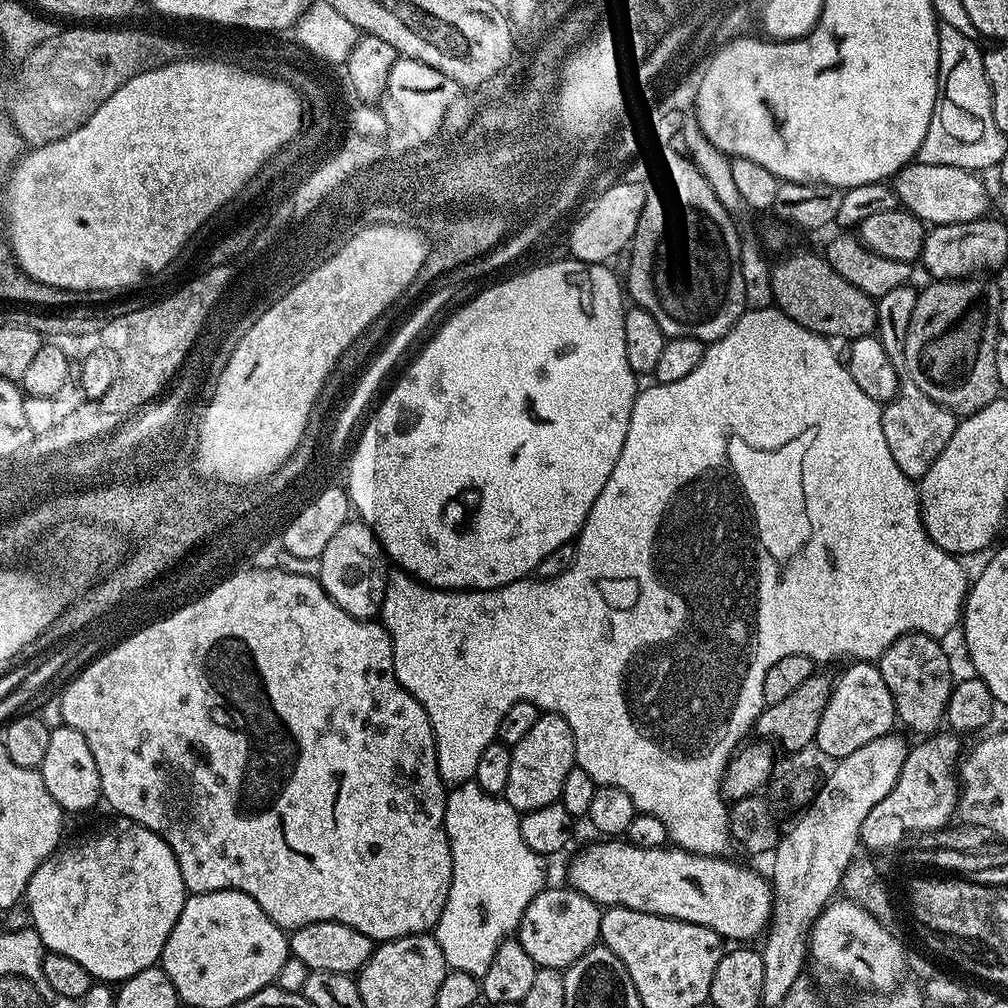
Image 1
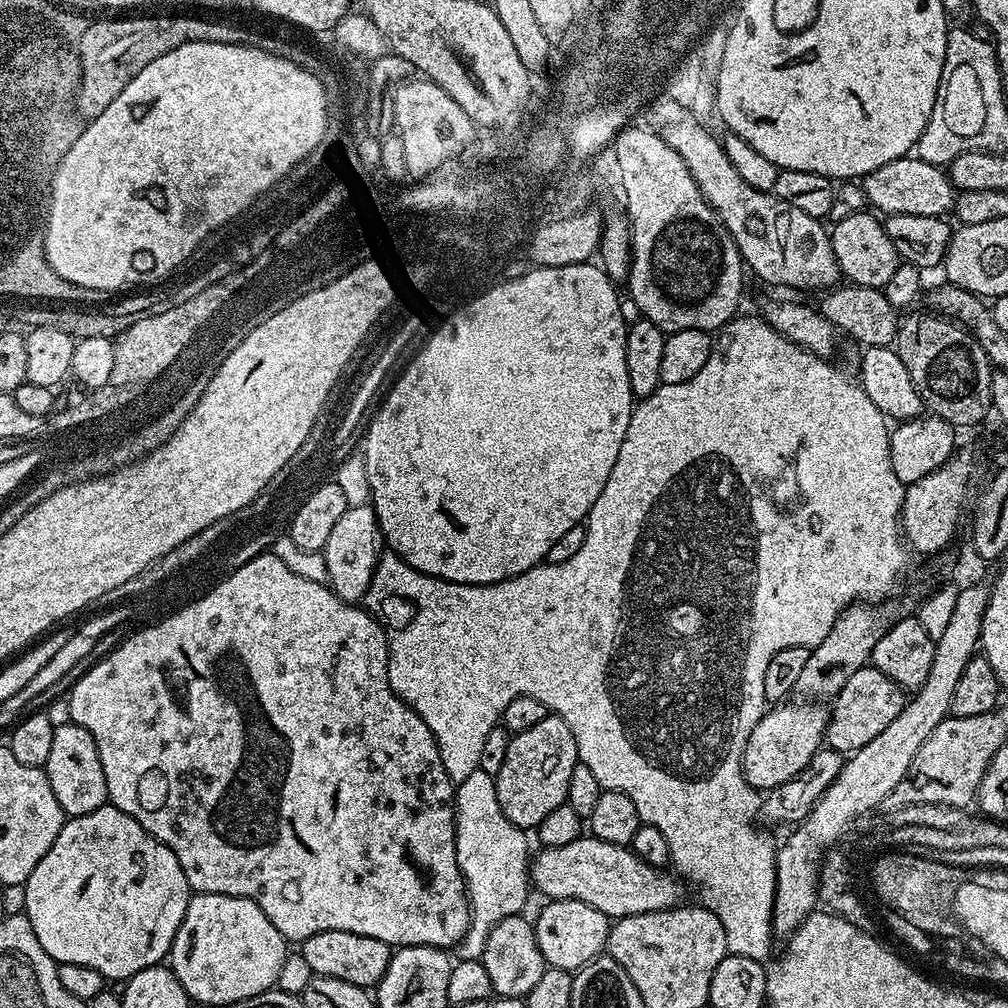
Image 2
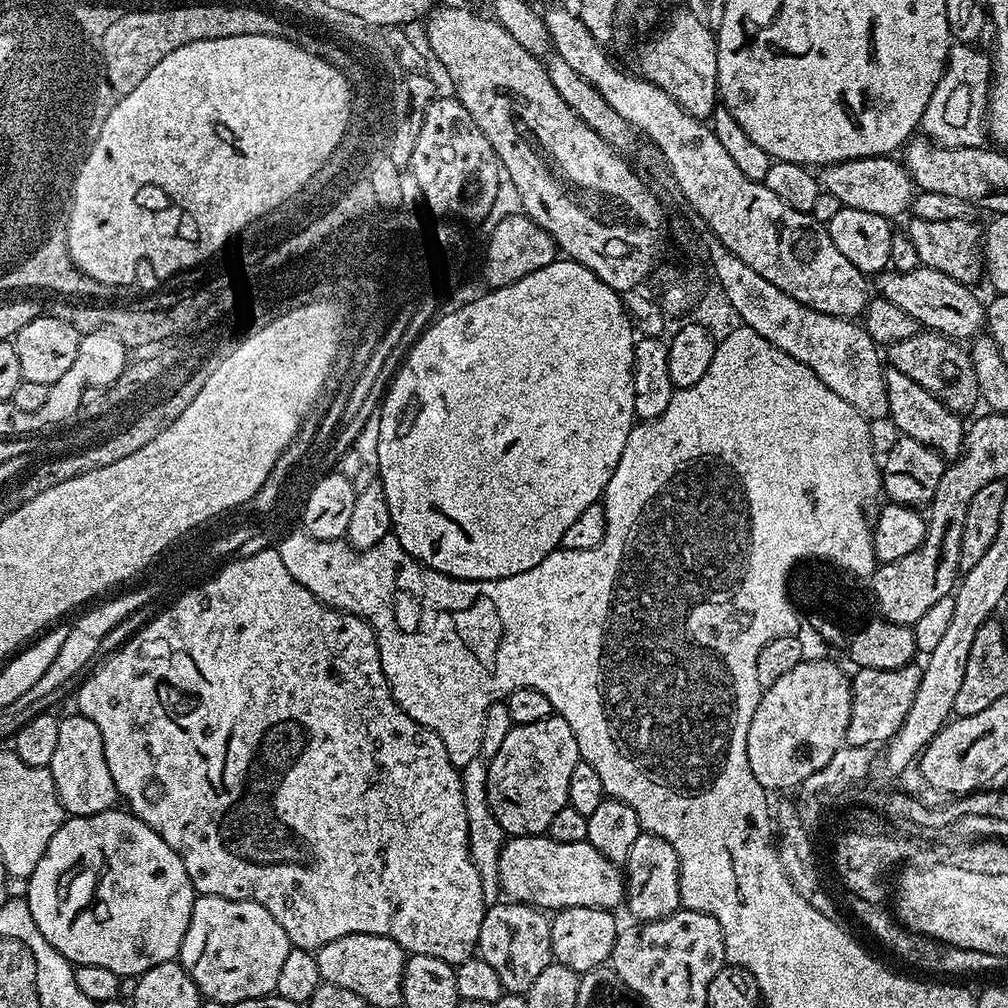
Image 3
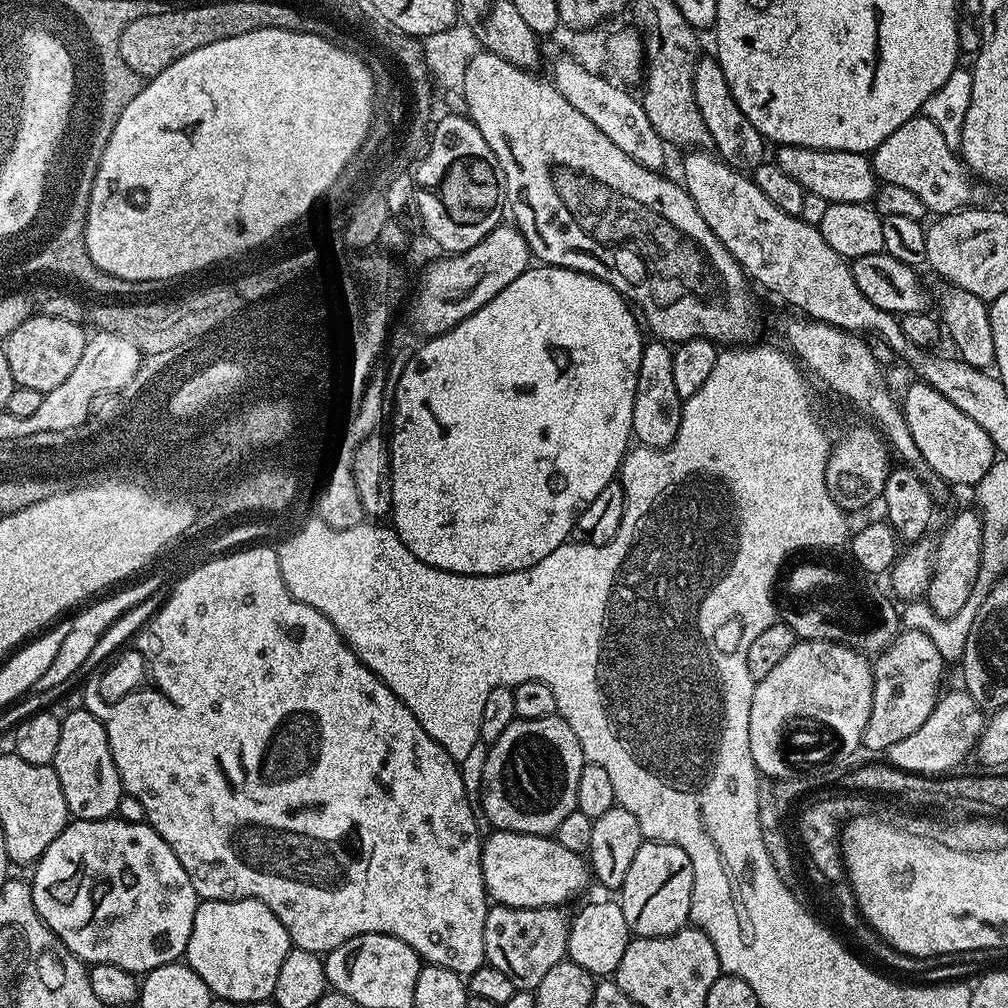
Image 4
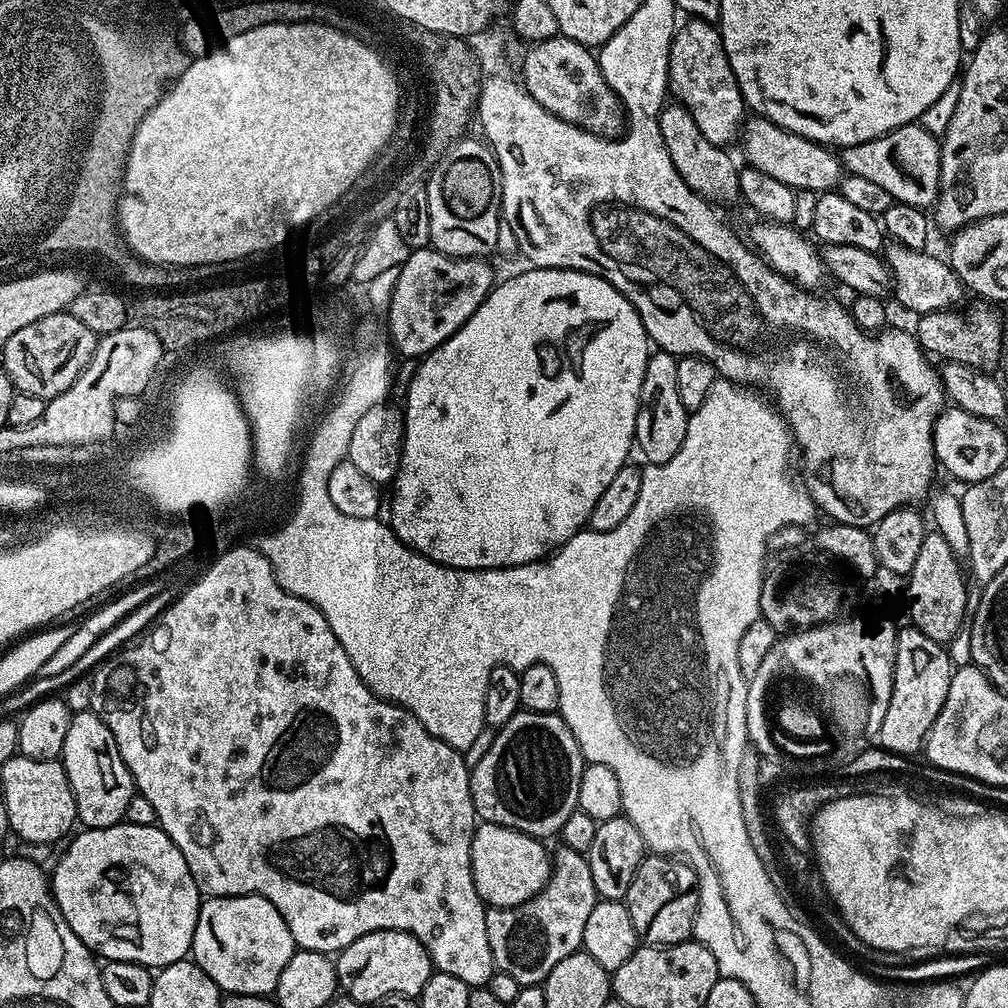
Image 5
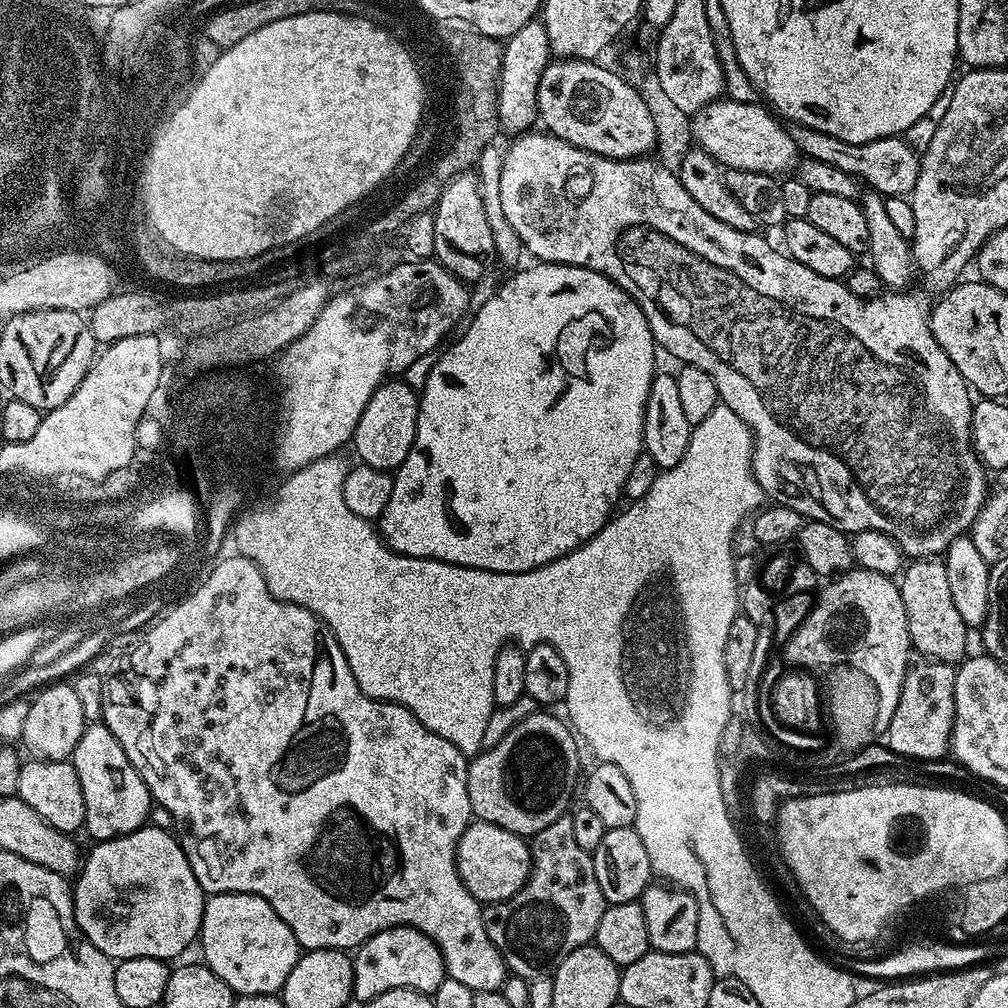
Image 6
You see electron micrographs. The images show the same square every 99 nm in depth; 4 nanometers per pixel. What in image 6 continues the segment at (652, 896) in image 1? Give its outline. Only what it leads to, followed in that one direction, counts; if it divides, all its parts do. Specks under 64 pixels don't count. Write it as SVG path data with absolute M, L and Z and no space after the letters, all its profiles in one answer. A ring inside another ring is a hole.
M473 819L468 829L460 835L460 841L456 847L456 869L466 890L470 890L475 900L480 901L484 906L497 904L510 899L514 894L518 894L518 890L522 890L532 869L532 849L525 837L514 834L510 830L502 830L502 826L494 826L485 820Z

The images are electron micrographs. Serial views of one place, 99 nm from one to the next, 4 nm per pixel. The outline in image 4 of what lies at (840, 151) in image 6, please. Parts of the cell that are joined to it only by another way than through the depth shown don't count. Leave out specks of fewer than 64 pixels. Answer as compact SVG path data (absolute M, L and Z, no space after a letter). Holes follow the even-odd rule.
M923 114L902 122L902 126L898 126L898 130L890 134L890 138L883 140L870 153L870 159L877 181L902 186L905 190L918 194L929 213L937 217L959 212L961 208L989 203L989 189L983 183L974 182L964 161L948 145L946 138L942 138L942 130L938 130L938 126L934 126L934 122L930 122L930 118Z

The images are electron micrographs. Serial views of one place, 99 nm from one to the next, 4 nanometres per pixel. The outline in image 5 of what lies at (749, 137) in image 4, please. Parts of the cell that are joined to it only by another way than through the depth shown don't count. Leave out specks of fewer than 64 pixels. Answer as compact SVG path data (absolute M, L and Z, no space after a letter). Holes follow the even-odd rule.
M688 18L677 27L676 36L670 46L670 66L668 67L668 86L671 95L686 109L698 125L698 130L710 138L710 142L721 146L732 146L728 144L737 143L741 135L746 119L746 105L738 82L734 78L734 70L730 70L730 58L726 58L724 43L720 37L719 27L707 20Z

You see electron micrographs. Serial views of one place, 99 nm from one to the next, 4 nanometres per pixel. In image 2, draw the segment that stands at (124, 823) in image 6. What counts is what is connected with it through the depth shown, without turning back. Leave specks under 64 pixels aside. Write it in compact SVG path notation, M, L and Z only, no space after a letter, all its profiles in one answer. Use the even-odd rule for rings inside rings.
M68 723L54 727L54 743L50 746L50 758L43 769L48 774L50 790L54 790L54 798L58 798L65 817L90 814L109 803L106 774L102 774L98 746L82 726Z

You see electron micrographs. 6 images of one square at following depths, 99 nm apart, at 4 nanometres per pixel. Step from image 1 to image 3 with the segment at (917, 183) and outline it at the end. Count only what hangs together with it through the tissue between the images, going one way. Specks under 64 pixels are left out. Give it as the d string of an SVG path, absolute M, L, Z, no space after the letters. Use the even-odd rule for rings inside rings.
M867 156L866 158L858 158L857 160L843 160L837 164L825 164L819 169L818 179L823 191L834 194L834 198L838 198L841 206L853 208L854 210L870 210L870 214L878 214L879 216L887 216L895 218L903 212L907 213L912 207L914 199L914 185L912 176L908 169L904 167L899 159L887 156Z

